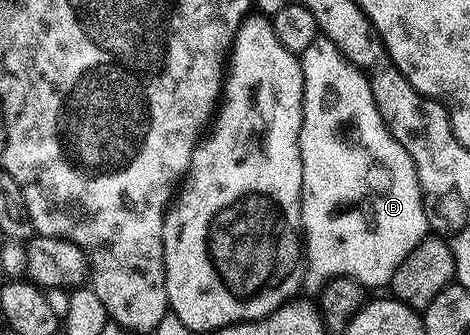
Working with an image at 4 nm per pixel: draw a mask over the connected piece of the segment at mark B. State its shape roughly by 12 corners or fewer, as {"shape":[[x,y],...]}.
{"shape":[[325,37],[303,63],[307,278],[386,287],[415,161]]}

